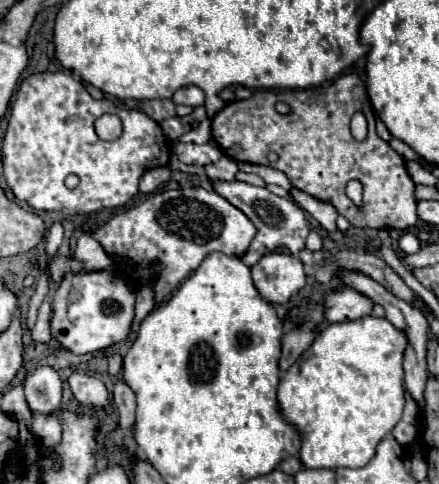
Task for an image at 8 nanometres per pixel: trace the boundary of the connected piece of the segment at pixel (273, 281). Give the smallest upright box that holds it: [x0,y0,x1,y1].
[251,254,305,304]

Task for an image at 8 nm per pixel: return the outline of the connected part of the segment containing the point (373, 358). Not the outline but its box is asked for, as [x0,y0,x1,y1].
[277,316,405,468]

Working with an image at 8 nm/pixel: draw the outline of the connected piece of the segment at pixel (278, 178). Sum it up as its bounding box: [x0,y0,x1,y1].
[239,162,291,190]

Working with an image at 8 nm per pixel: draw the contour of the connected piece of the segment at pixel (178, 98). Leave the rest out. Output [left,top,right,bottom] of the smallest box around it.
[173,86,205,108]

